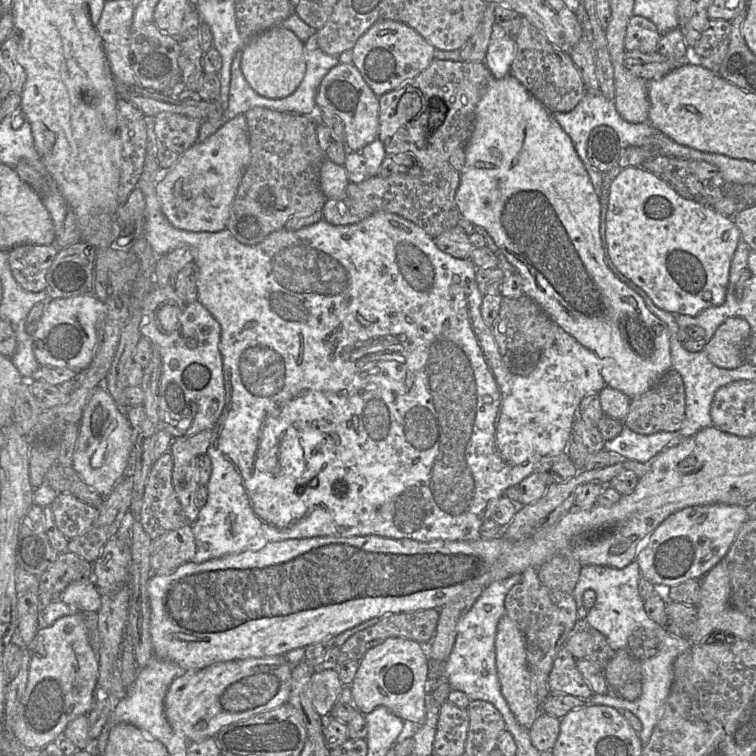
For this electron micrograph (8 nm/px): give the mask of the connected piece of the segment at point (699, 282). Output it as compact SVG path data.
M629 167L623 169L611 182L606 214L606 241L609 257L619 272L640 287L652 302L662 310L674 315L696 316L711 306L723 304L728 288L730 265L740 239L741 233L731 217L719 214L710 206L704 206L696 201L682 198L665 181L646 171L645 168Z

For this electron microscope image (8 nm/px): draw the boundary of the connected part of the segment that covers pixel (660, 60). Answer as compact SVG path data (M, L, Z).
M626 51L624 66L634 76L645 81L657 80L687 63L687 58L668 59L658 51L645 54L640 51Z

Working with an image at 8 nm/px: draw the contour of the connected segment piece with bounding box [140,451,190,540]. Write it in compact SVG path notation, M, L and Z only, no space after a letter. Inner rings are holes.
M167 451L152 465L142 501L140 522L151 540L190 524L173 486L173 457Z

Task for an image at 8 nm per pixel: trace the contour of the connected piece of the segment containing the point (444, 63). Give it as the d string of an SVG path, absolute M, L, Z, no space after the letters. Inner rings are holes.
M434 59L428 68L418 76L380 96L379 139L384 144L387 155L412 155L417 158L423 169L431 169L439 165L449 164L449 158L452 153L459 148L465 148L472 136L475 125L476 109L491 79L494 78L484 62ZM409 86L418 88L421 91L422 106L420 114L411 121L406 121L398 117L397 109L400 99L405 93L415 93L408 90Z

